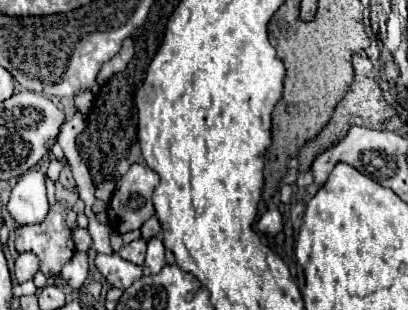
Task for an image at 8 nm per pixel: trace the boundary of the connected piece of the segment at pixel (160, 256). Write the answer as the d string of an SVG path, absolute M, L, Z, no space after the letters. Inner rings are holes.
M150 238L146 262L144 262L144 276L158 274L162 270L162 266L164 266L164 244L160 238Z

